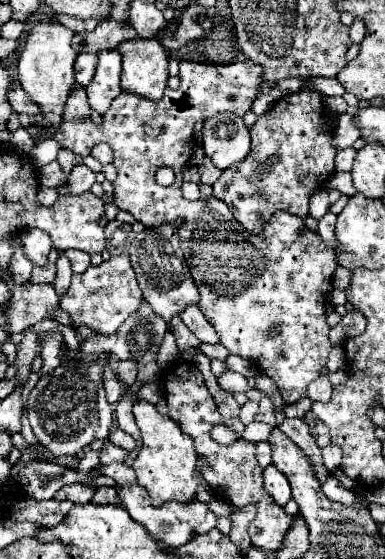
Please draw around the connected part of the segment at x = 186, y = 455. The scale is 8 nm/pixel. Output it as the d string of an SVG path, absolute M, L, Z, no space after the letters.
M136 401L132 415L144 441L140 455L132 465L138 477L138 485L148 491L156 507L166 501L180 501L180 503L192 501L196 497L196 487L200 483L200 477L196 473L198 457L194 453L190 435L182 433L182 429L174 419L170 419L168 415L160 415L156 407L150 405L148 401Z

